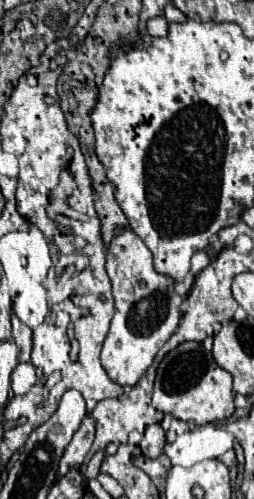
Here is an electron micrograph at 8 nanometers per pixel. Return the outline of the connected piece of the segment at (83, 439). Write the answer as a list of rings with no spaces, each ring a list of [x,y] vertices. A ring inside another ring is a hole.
[[[85,416],[79,430],[73,434],[71,444],[67,446],[61,462],[59,462],[59,470],[57,470],[57,478],[61,478],[63,474],[67,474],[71,468],[79,468],[93,444],[93,436],[95,436],[95,424],[91,420],[91,416]]]

